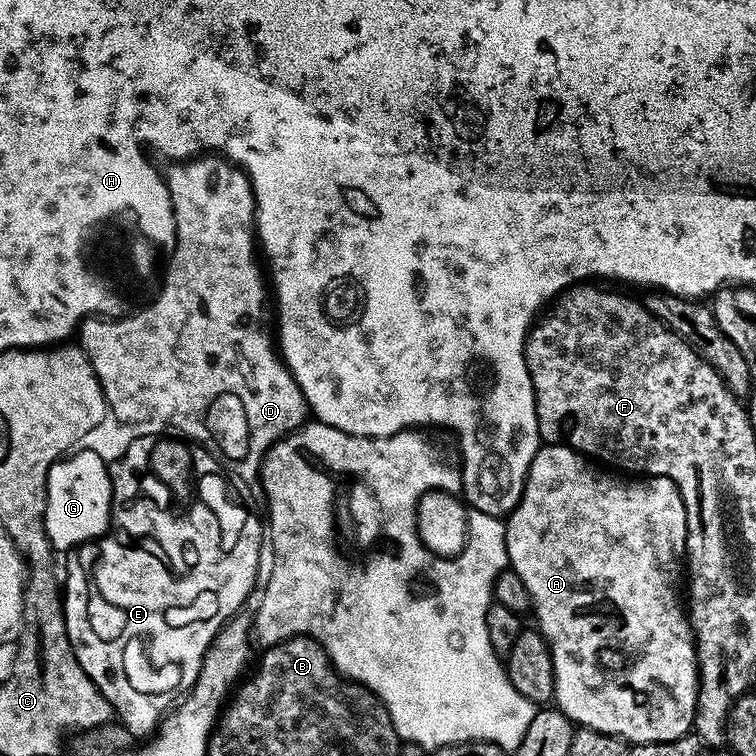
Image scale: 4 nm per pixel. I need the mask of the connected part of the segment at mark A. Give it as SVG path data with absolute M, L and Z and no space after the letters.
M544 444L544 445L543 445L543 446L541 446L541 448L540 448L540 449L538 449L538 451L537 451L537 452L536 452L536 456L535 456L535 458L534 458L534 459L532 459L532 465L531 465L531 466L530 466L530 470L529 470L529 471L528 471L528 477L527 477L527 478L526 478L526 482L525 482L525 483L524 483L524 493L523 493L523 494L522 494L522 498L521 498L521 499L520 499L520 501L519 501L519 502L518 502L518 506L517 506L517 507L516 507L516 508L515 508L515 510L514 510L514 511L513 511L513 512L512 512L512 513L511 513L511 514L510 514L510 515L509 515L509 516L508 516L508 517L507 517L507 520L506 520L506 527L505 527L505 530L504 530L504 539L503 539L503 540L504 540L504 541L505 541L505 542L506 542L506 546L507 546L507 547L508 547L508 563L509 563L509 565L510 565L510 568L511 568L511 571L514 571L514 572L516 572L516 573L517 573L517 574L518 574L518 578L522 578L522 582L526 582L526 590L527 590L527 591L528 591L528 593L529 593L529 594L530 594L530 598L531 598L531 599L532 599L532 608L533 608L533 609L534 609L534 613L535 613L535 612L536 612L536 620L537 620L537 622L538 622L538 623L540 623L540 625L538 625L538 631L539 631L539 633L540 633L540 635L541 635L541 636L543 636L543 638L544 638L544 641L545 641L545 642L547 642L547 644L548 644L548 649L549 649L549 650L550 650L550 654L551 654L551 655L552 655L552 665L553 665L553 666L554 666L554 678L555 678L555 679L556 679L556 694L555 694L555 697L554 697L554 704L555 704L555 707L557 707L557 708L559 708L559 709L560 709L560 711L561 711L561 712L563 712L563 713L564 713L564 715L565 715L565 716L567 716L567 717L568 717L568 719L569 719L569 720L571 720L571 721L572 721L572 723L573 723L573 725L576 725L576 726L579 726L579 727L582 727L582 728L593 728L593 729L594 729L594 730L598 730L598 731L599 731L599 732L601 732L601 733L602 733L602 734L606 734L606 735L607 735L607 736L618 736L618 737L620 737L620 739L621 739L621 740L623 740L623 741L625 741L625 742L627 742L627 743L628 743L628 744L629 744L629 745L632 745L632 746L635 746L635 745L637 745L637 744L664 744L664 743L666 743L666 742L667 742L667 741L668 741L668 740L679 740L679 739L680 739L680 737L681 737L681 736L686 736L686 735L689 735L689 733L691 733L691 732L692 732L692 731L693 731L693 728L692 728L692 723L694 723L694 722L695 722L695 720L696 720L696 716L697 716L697 720L698 720L698 705L697 705L697 703L696 703L696 694L697 694L697 691L698 691L698 661L697 661L697 658L696 658L696 641L695 641L695 639L694 639L694 633L693 633L693 630L692 630L692 625L691 625L691 623L690 623L690 620L689 620L689 617L688 617L688 616L687 616L687 615L686 615L686 608L685 608L685 605L684 605L684 608L683 608L683 606L682 606L682 605L680 605L680 592L681 592L681 596L682 596L682 584L681 584L681 588L680 588L680 572L681 572L681 576L682 576L682 569L683 569L683 568L684 568L684 567L685 567L685 564L686 564L686 553L687 553L687 550L688 550L688 527L687 527L687 526L686 526L686 506L685 506L685 505L684 505L684 503L683 503L683 502L682 502L682 494L681 494L681 493L680 493L680 491L679 491L679 490L678 490L678 486L677 486L677 485L676 485L676 483L675 483L675 482L674 482L674 481L672 481L672 480L671 480L671 479L670 479L670 477L668 477L668 476L650 476L650 475L647 475L647 474L644 474L644 475L641 475L641 476L640 476L640 477L639 477L639 478L629 478L629 477L628 477L628 476L627 476L627 475L624 475L624 474L617 474L617 473L616 473L616 472L615 472L615 471L612 471L612 470L605 470L605 469L604 469L604 468L603 468L603 467L601 467L601 465L600 465L600 464L599 464L599 463L596 463L596 462L593 462L593 461L592 461L592 460L591 460L591 459L589 459L589 457L587 457L587 456L585 456L585 455L584 455L584 453L582 453L582 452L577 452L577 451L576 451L576 449L575 449L575 448L570 448L570 447L568 447L568 445L566 445L566 444Z

